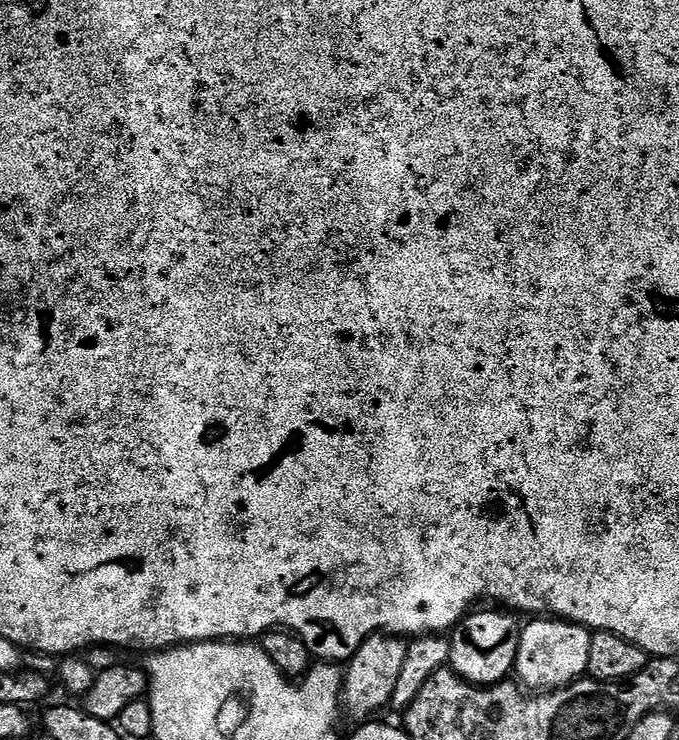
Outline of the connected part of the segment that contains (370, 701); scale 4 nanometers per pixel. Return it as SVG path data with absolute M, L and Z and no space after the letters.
M373 634L367 636L352 659L347 661L344 672L344 691L342 693L342 708L356 719L364 722L375 714L379 708L388 708L392 703L394 686L402 675L402 666L406 662L408 644L401 637L391 634Z

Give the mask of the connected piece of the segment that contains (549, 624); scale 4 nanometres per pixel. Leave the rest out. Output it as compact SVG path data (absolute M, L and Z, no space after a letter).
M532 618L520 629L520 645L516 655L515 675L528 690L565 688L581 679L588 671L592 632L583 624L571 624L559 618Z

